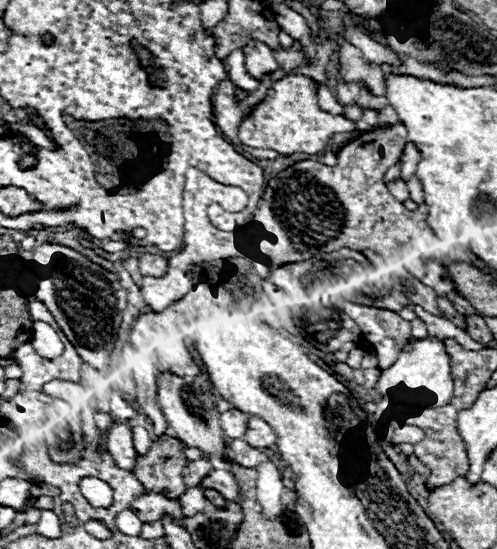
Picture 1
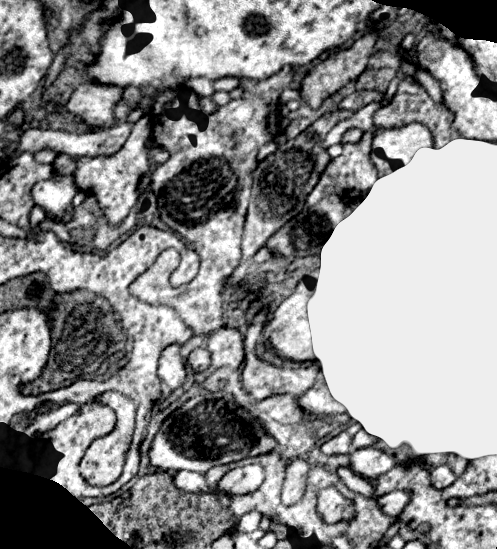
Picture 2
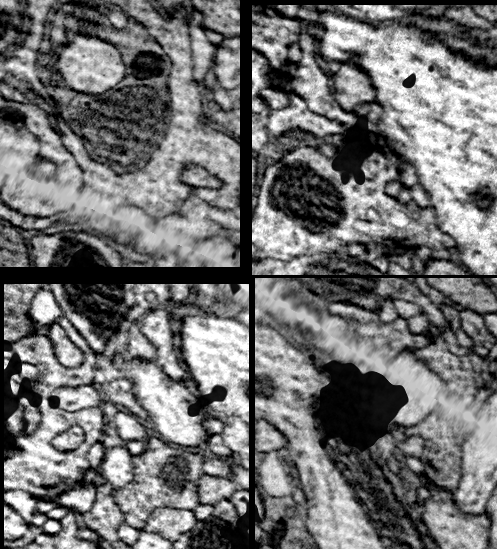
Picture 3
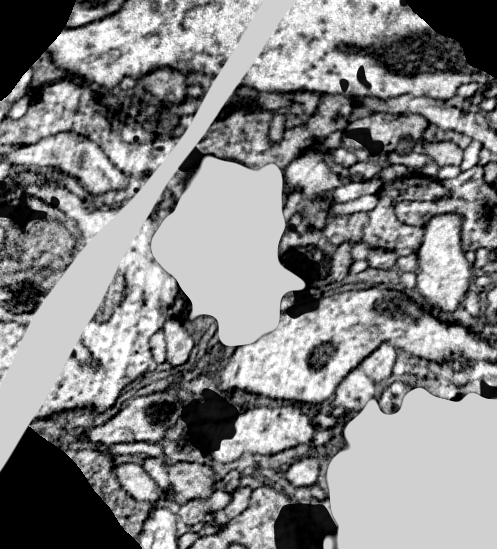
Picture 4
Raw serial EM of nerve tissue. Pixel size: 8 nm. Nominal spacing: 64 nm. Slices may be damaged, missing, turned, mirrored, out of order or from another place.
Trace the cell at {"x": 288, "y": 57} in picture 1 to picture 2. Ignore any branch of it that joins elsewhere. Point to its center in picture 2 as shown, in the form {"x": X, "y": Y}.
{"x": 64, "y": 164}

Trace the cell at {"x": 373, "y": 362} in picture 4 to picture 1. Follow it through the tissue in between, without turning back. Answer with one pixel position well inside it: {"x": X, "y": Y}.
{"x": 259, "y": 435}

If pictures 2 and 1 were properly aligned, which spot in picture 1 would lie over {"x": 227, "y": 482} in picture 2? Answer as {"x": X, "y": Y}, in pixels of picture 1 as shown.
{"x": 39, "y": 325}

